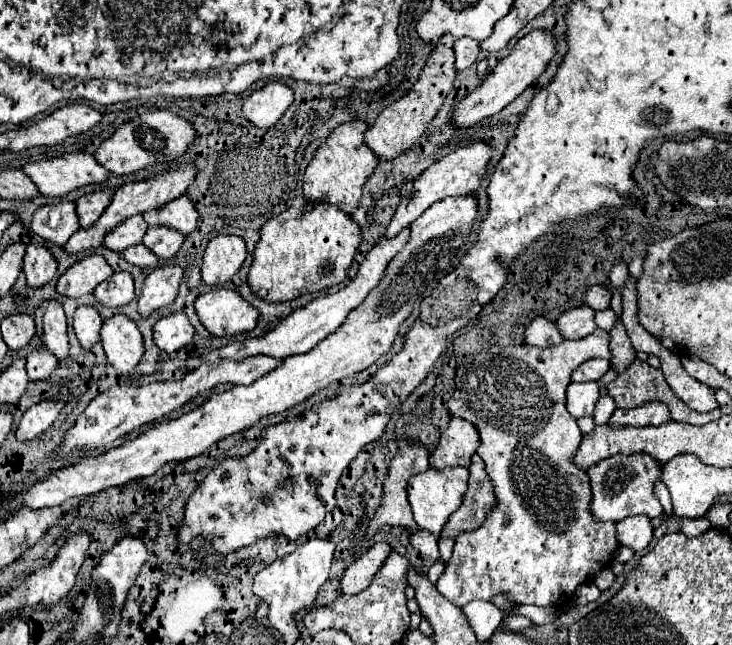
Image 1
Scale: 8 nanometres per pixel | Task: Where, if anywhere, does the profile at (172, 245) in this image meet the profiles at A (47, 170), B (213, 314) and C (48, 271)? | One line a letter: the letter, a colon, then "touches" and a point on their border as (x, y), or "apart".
A: apart
B: apart
C: apart

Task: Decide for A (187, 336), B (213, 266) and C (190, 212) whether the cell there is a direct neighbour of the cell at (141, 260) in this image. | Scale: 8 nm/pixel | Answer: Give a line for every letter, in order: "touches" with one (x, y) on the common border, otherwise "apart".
A: apart
B: apart
C: apart

